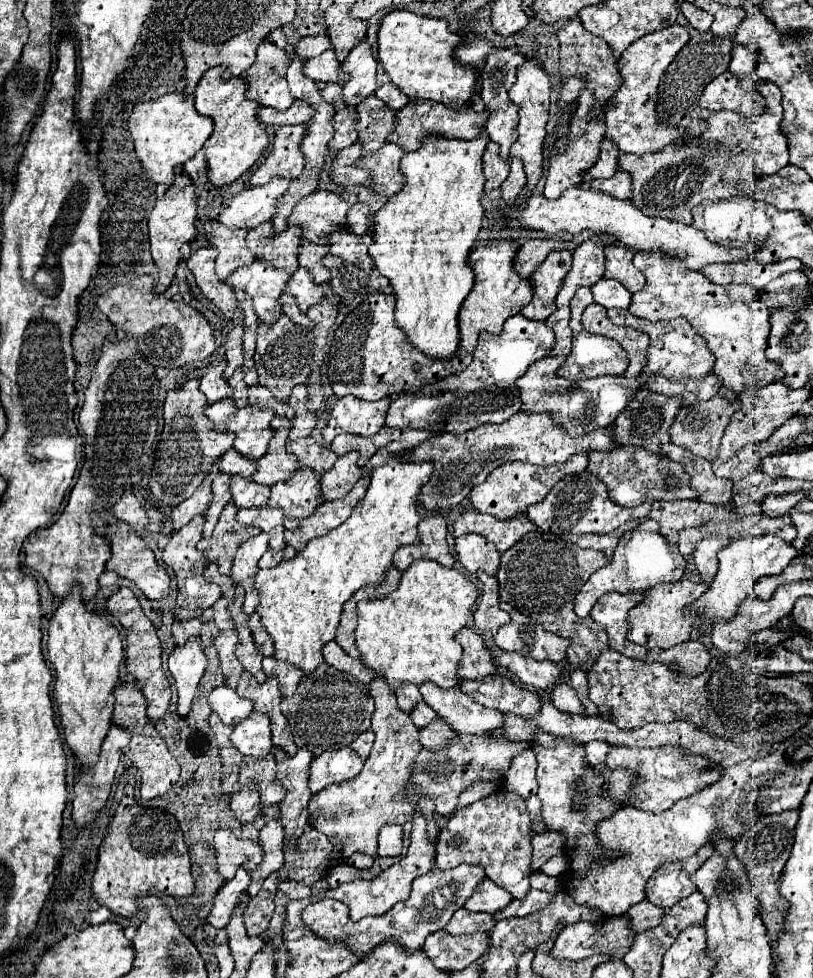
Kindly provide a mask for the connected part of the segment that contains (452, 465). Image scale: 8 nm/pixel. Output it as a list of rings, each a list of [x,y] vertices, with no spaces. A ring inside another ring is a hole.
[[[517,412],[507,422],[501,424],[483,424],[463,434],[451,434],[443,432],[437,434],[431,440],[425,440],[425,444],[419,444],[407,458],[411,460],[433,460],[433,474],[429,482],[423,486],[419,494],[419,502],[431,510],[431,512],[447,512],[453,506],[457,506],[461,500],[469,496],[473,486],[481,484],[491,470],[497,466],[509,462],[509,460],[523,460],[539,466],[549,464],[561,464],[569,460],[573,454],[581,452],[609,452],[617,446],[613,426],[597,428],[589,434],[571,438],[567,430],[553,422],[549,412],[541,414],[525,414]]]

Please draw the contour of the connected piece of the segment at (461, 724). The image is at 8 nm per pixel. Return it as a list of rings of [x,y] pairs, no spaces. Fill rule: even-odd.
[[[423,682],[419,684],[419,692],[423,700],[459,734],[483,734],[503,724],[501,712],[477,704],[477,700],[473,700],[471,694],[465,694],[459,684],[443,690],[433,682]]]

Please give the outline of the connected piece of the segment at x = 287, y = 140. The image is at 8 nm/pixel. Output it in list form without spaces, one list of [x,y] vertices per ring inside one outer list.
[[[307,124],[279,126],[273,136],[273,148],[267,160],[251,176],[251,184],[267,184],[273,176],[299,178],[305,170],[305,156],[301,152],[301,142],[305,138]]]

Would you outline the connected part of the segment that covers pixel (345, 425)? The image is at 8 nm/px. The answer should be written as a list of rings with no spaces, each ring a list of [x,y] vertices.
[[[343,396],[331,410],[329,424],[323,430],[323,438],[329,444],[333,436],[341,432],[373,436],[385,424],[385,414],[391,404],[391,396],[385,396],[377,402],[359,400],[355,396]]]

